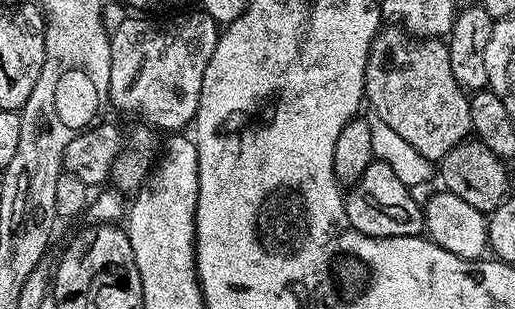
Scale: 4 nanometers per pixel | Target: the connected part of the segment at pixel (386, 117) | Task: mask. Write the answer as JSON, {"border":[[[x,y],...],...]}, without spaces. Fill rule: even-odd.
{"border":[[[399,25],[381,26],[368,50],[364,97],[379,122],[390,125],[398,137],[410,141],[410,145],[414,145],[414,149],[418,149],[418,153],[427,159],[439,161],[446,153],[450,153],[450,149],[454,149],[454,145],[464,142],[473,134],[468,104],[470,95],[458,85],[458,81],[454,81],[448,45],[443,38],[417,39]]]}

